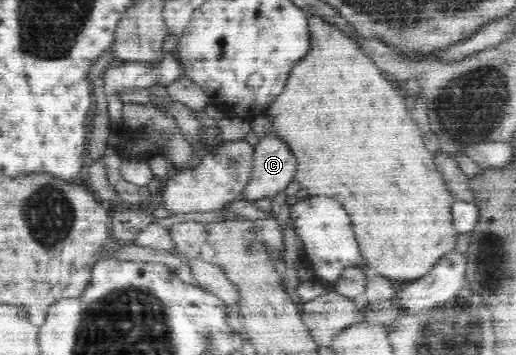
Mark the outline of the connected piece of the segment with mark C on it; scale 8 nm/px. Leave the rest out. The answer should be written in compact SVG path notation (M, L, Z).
M272 132L255 145L250 182L242 191L241 198L254 203L262 197L274 197L295 180L296 171L295 154Z

